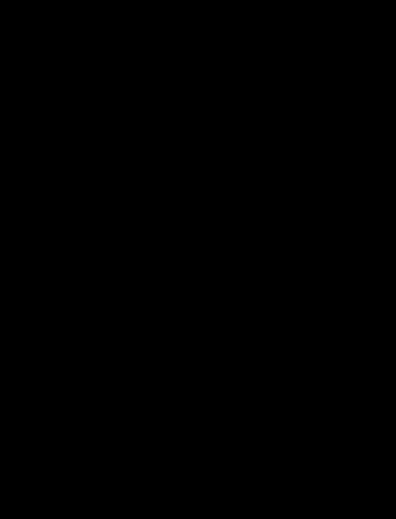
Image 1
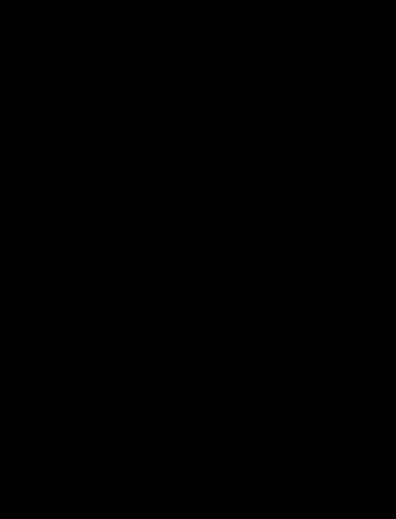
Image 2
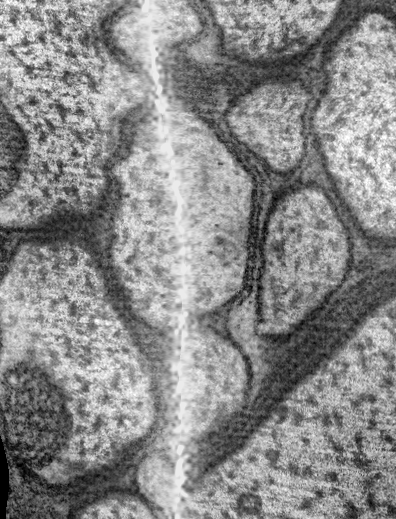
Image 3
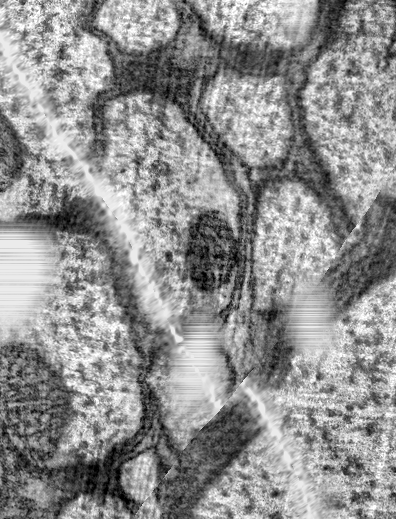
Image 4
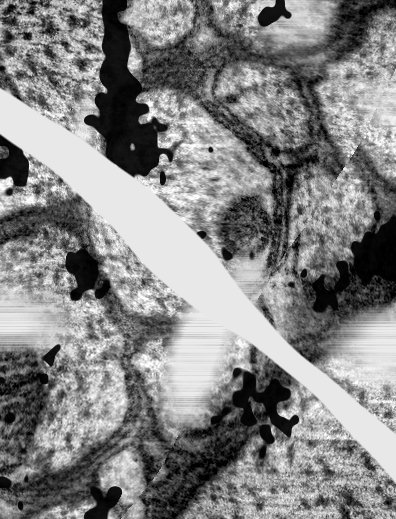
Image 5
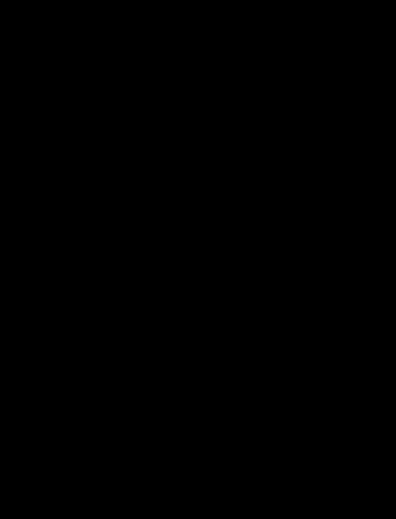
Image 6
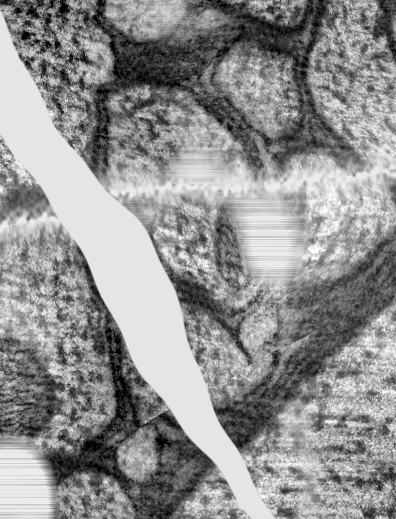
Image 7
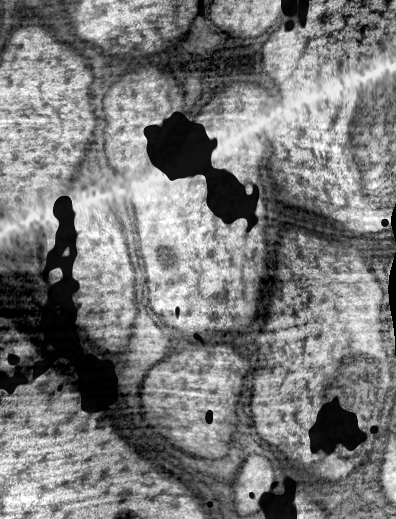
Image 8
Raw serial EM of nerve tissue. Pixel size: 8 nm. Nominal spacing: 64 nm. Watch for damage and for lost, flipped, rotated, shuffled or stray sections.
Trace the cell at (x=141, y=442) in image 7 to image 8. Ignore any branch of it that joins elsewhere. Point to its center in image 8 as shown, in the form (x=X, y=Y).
(x=256, y=485)

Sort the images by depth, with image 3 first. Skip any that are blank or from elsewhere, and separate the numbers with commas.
3, 8, 5, 4, 7

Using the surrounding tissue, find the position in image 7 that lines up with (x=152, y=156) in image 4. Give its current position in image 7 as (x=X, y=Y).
(x=159, y=149)

